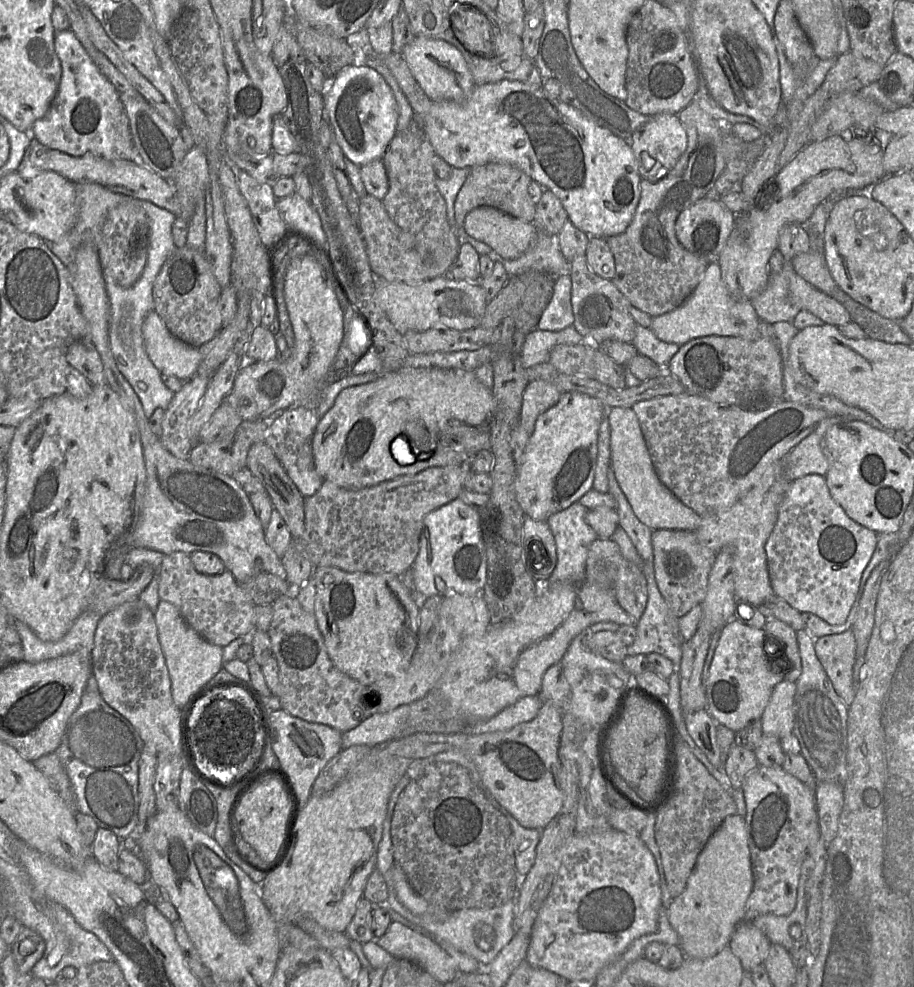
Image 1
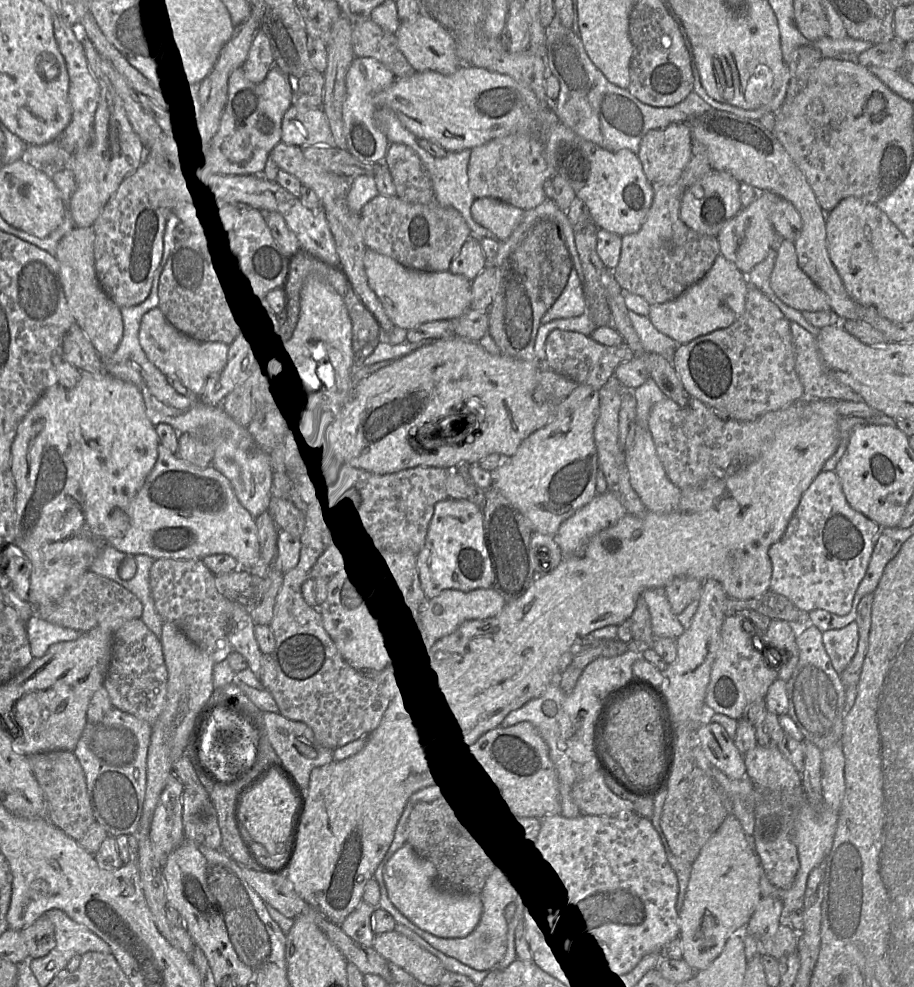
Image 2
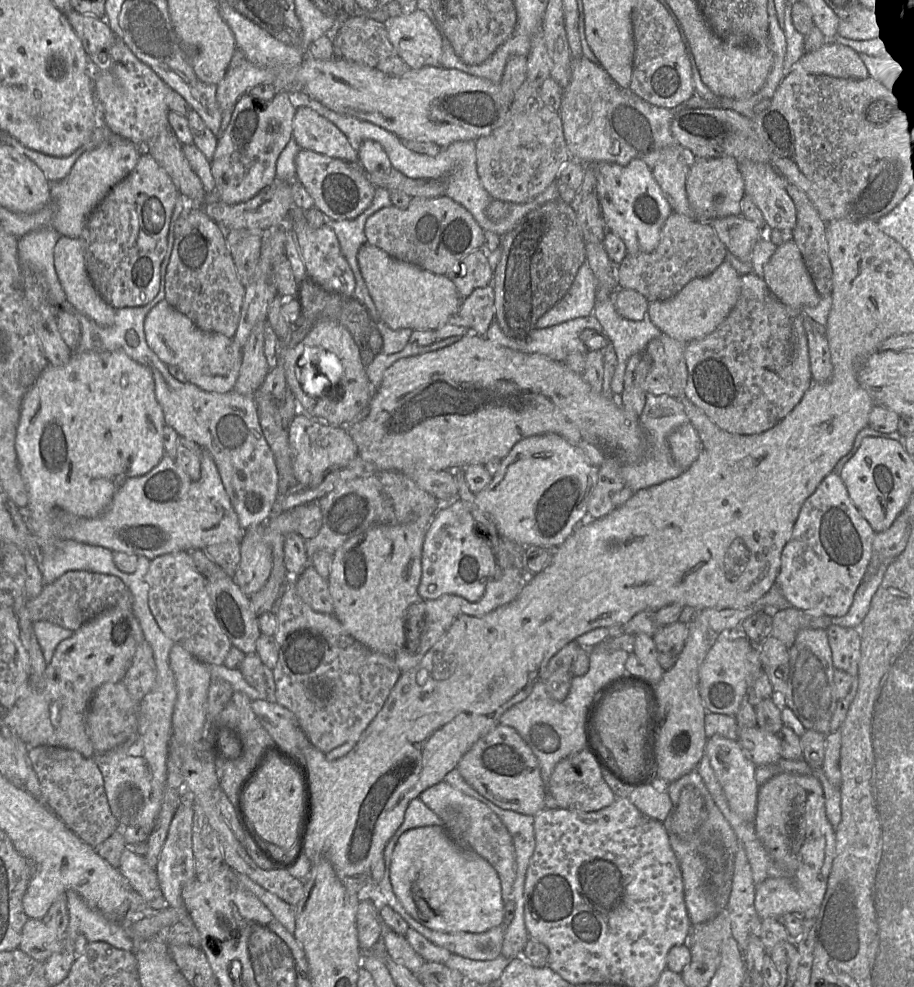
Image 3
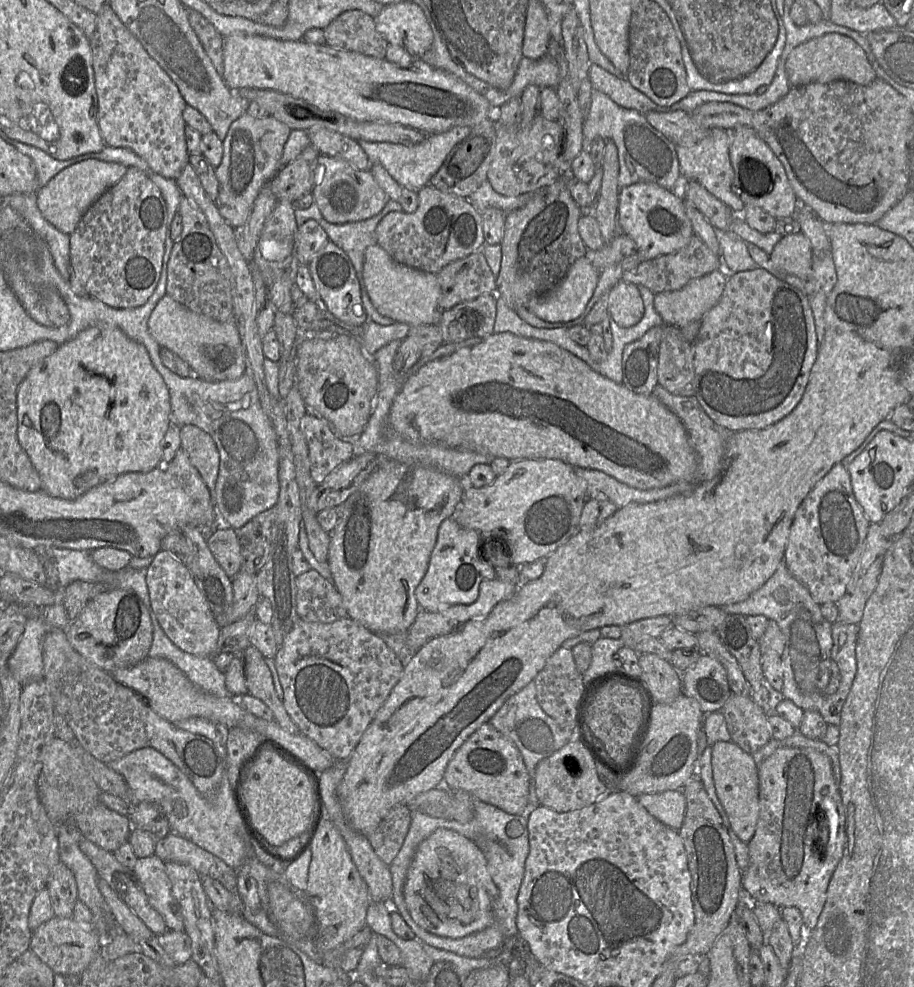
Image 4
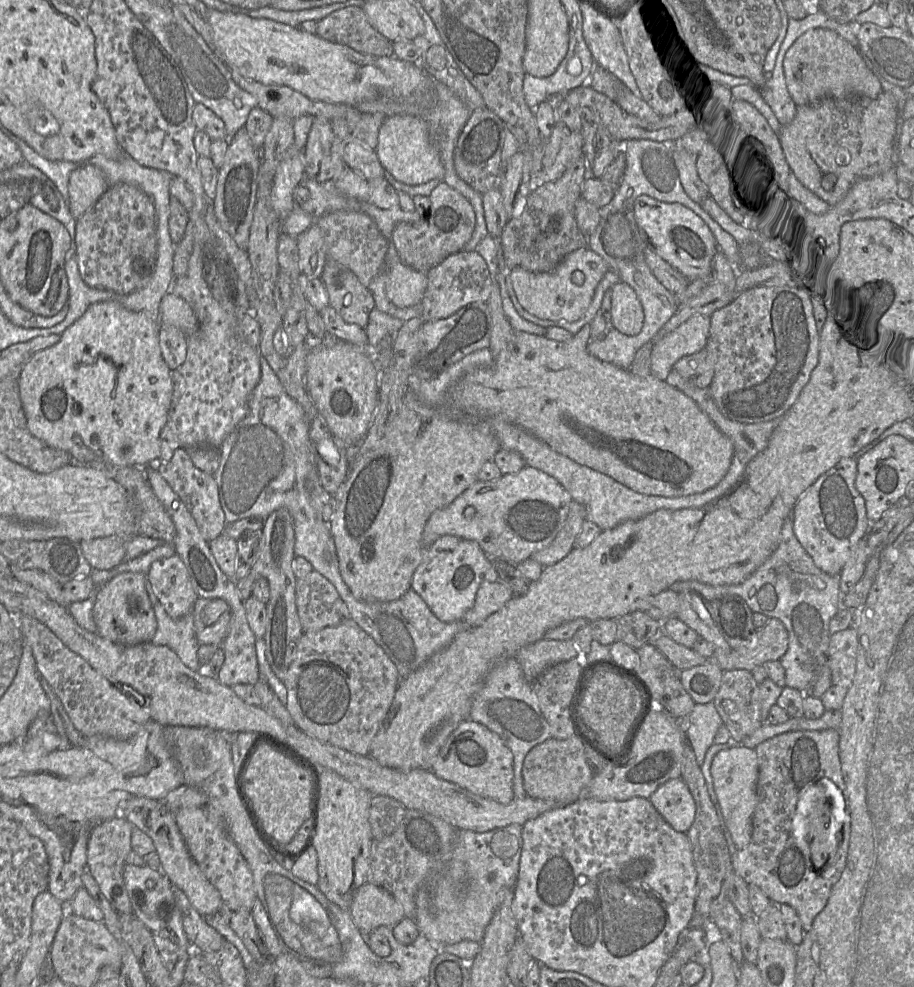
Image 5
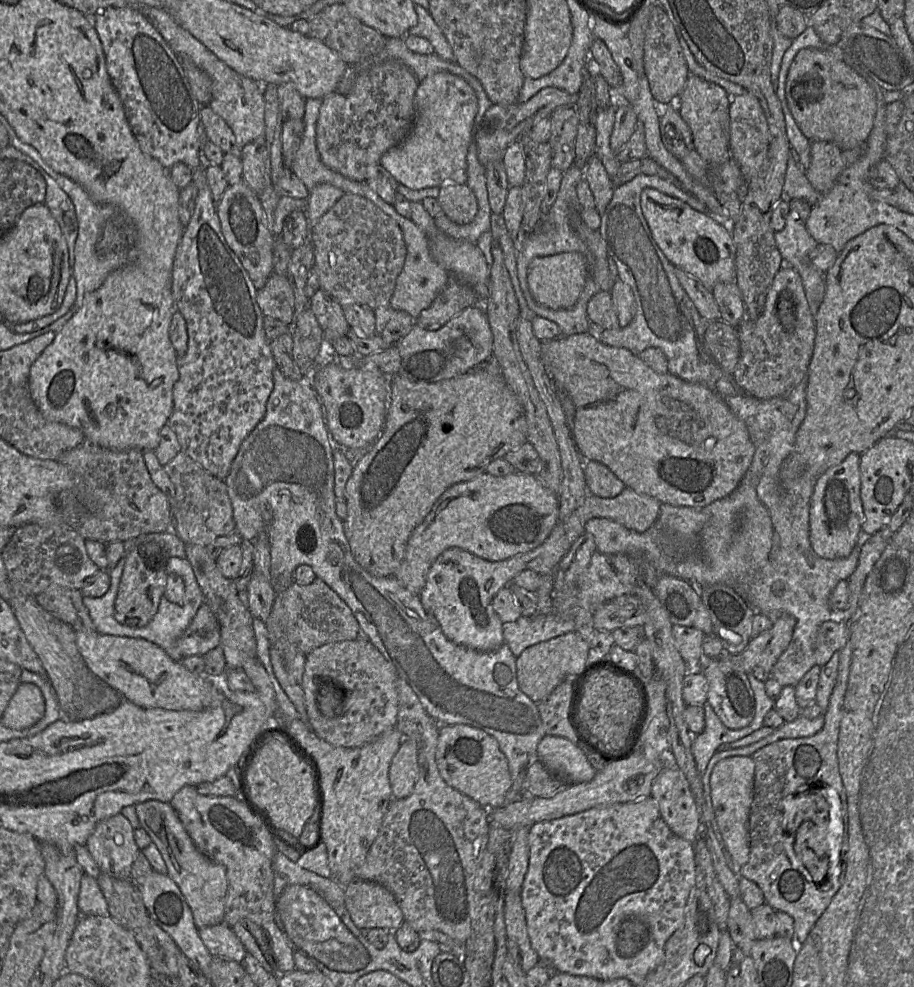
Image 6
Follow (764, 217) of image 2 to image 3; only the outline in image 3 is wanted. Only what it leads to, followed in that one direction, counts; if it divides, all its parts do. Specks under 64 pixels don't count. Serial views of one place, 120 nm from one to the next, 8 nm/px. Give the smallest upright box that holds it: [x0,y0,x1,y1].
[709,215,765,260]

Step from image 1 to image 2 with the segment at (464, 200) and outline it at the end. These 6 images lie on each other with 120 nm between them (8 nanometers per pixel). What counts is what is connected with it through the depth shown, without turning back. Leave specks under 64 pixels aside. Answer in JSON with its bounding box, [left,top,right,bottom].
[467,134,553,211]

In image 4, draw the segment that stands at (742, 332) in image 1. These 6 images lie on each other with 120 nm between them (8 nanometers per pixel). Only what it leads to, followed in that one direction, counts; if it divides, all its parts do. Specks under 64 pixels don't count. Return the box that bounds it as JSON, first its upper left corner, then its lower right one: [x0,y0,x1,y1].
[655,268,726,328]

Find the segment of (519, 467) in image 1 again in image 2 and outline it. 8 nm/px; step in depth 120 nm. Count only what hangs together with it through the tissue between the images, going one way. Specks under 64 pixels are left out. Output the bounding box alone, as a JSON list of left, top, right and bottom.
[492,384,600,536]

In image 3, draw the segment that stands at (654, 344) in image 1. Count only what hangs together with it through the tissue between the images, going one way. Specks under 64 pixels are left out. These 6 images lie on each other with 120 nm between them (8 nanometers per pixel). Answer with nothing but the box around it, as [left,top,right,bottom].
[593,283,662,396]

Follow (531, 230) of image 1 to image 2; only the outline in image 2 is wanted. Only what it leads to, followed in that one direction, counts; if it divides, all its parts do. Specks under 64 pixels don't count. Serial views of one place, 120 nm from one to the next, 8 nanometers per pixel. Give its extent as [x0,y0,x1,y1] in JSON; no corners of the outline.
[471,198,523,241]

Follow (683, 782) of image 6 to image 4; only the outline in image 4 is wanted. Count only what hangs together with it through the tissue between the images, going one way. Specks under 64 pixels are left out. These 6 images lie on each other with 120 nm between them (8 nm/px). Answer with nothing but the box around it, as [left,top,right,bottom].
[635,789,686,831]

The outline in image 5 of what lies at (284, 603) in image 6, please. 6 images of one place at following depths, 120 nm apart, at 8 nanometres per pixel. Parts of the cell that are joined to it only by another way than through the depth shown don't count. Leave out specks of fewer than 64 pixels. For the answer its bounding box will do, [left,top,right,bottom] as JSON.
[296,570,351,632]

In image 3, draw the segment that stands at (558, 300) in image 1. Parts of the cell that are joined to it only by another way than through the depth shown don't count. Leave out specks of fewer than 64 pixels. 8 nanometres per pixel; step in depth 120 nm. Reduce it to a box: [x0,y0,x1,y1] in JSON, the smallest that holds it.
[536,259,598,329]

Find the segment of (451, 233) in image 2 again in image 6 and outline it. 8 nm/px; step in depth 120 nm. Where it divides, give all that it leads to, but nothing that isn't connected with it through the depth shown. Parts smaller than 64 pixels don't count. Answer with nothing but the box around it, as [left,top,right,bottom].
[437,184,478,224]

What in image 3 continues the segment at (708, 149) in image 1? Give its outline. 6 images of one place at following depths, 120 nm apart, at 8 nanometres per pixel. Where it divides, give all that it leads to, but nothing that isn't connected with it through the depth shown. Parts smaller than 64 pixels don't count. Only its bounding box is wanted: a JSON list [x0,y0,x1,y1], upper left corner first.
[616,212,727,302]

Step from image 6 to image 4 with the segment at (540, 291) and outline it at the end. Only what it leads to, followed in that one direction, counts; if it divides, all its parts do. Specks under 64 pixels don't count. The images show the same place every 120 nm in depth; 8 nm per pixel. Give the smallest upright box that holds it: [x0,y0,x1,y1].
[526,256,600,322]

